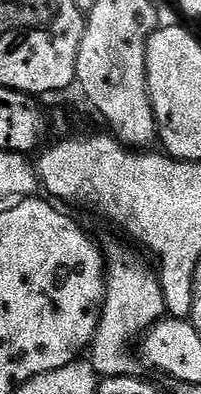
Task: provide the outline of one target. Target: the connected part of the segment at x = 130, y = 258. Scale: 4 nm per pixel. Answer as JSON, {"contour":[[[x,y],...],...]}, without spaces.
{"contour":[[[110,244],[104,248],[106,293],[94,342],[88,349],[88,363],[102,378],[135,375],[134,367],[139,367],[140,360],[135,349],[134,352],[130,349],[130,343],[134,339],[135,343],[139,337],[149,332],[152,325],[167,315],[164,290],[158,281],[155,265],[137,247],[126,244]]]}

